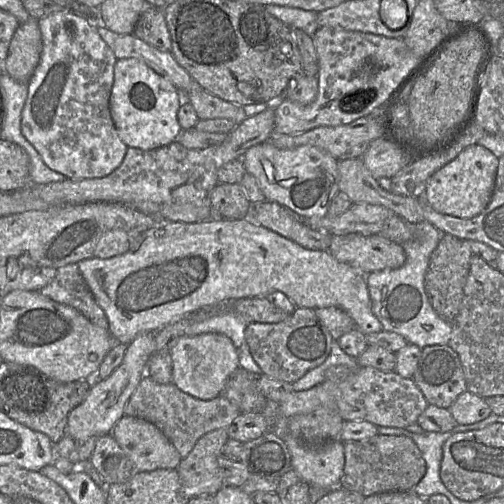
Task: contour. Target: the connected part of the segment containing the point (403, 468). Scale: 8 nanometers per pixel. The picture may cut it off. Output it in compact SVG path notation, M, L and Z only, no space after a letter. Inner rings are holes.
M376 434L363 440L343 442L345 464L340 485L364 497L386 492L410 492L426 473L426 462L407 436Z

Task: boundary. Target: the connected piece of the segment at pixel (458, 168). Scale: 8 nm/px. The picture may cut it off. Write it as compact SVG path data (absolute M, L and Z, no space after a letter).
M480 144L463 149L453 160L430 176L424 193L429 205L439 213L472 218L488 205L495 185L498 158Z

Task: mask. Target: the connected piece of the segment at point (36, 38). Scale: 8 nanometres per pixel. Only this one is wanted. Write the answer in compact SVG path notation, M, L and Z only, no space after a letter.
M39 19L21 24L10 42L6 72L18 82L28 83L38 66L42 52Z

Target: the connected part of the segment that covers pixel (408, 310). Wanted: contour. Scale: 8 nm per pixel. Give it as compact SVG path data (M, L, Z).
M427 221L414 224L414 235L401 244L406 260L396 269L384 269L367 274L367 286L372 311L383 326L383 330L403 336L409 344L421 349L431 345L449 343L452 323L443 320L431 306L424 288L424 277L431 253L437 247L442 232Z

